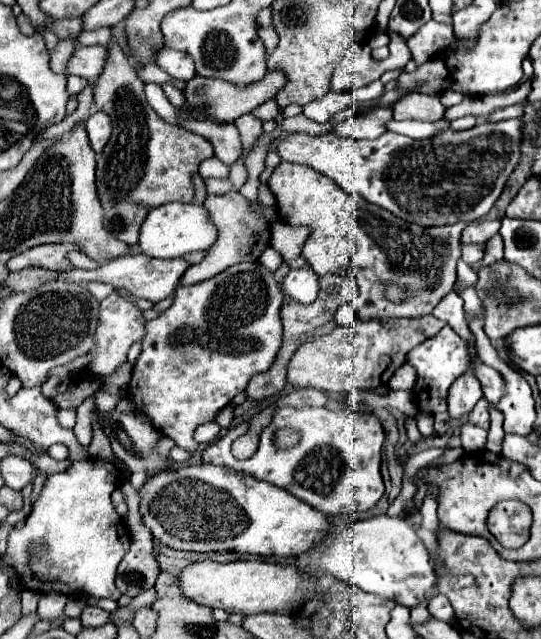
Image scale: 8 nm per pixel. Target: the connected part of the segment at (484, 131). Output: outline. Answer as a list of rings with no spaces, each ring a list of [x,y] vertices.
[[[507,119],[479,123],[467,131],[447,129],[435,139],[421,141],[399,133],[385,133],[373,141],[339,137],[335,133],[321,137],[293,133],[277,145],[277,151],[281,159],[303,163],[325,173],[339,189],[363,197],[407,223],[439,227],[457,221],[473,221],[489,213],[507,179],[519,165],[521,129],[521,119]]]

